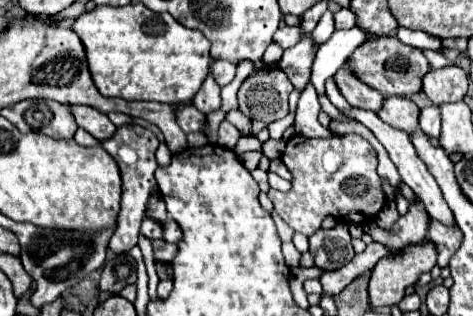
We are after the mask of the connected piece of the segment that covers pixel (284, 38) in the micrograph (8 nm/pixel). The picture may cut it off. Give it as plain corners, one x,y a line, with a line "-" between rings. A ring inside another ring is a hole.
283,25
275,31
275,37
273,37
273,43
277,43
281,49
289,49
293,45
297,45
301,39
301,27
289,27
289,25

